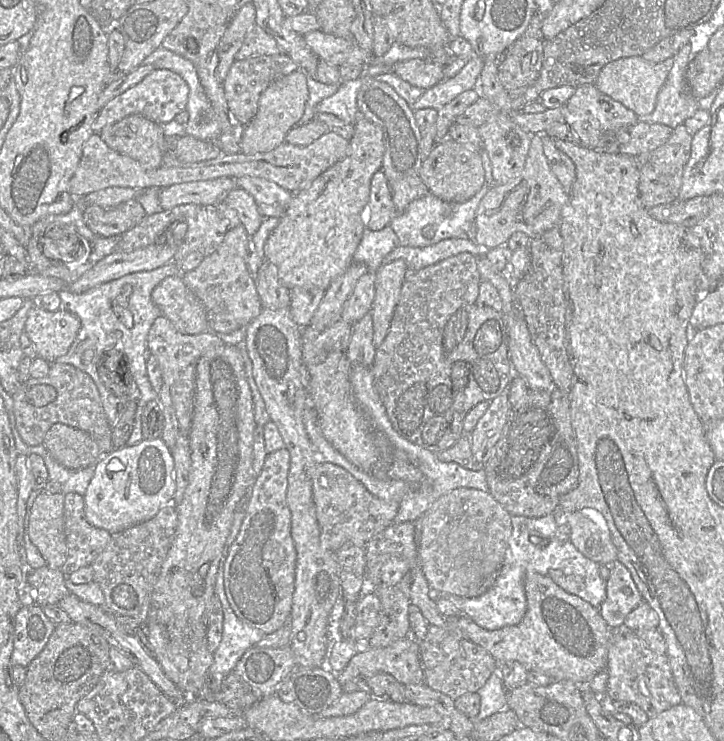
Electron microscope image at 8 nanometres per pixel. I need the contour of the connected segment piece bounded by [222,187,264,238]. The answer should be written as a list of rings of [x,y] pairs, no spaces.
[[[237,187],[225,196],[222,203],[237,211],[241,224],[244,225],[248,236],[251,238],[264,219],[253,196]]]

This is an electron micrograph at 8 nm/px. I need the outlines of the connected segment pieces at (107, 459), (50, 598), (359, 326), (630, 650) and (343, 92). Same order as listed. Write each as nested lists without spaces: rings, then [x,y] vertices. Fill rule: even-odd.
[[[162,438],[146,440],[129,446],[115,447],[95,463],[94,475],[85,492],[85,514],[87,521],[98,528],[115,534],[152,519],[163,507],[172,504],[176,482],[174,460],[171,449]]]
[[[47,566],[32,570],[26,576],[26,582],[34,589],[36,604],[44,607],[58,605],[71,593],[65,585],[66,576],[60,569],[51,569]]]
[[[371,311],[354,323],[351,327],[351,336],[346,352],[347,359],[354,365],[372,367],[376,348],[372,343],[373,320]]]
[[[614,630],[605,670],[608,681],[603,701],[606,704],[615,701],[633,703],[651,719],[682,703],[667,655],[653,652],[634,632]]]
[[[361,79],[343,81],[337,91],[317,105],[317,111],[331,113],[346,123],[356,121],[359,115],[357,95]]]

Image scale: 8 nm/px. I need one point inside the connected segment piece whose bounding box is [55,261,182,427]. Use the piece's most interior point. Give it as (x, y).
(117, 325)

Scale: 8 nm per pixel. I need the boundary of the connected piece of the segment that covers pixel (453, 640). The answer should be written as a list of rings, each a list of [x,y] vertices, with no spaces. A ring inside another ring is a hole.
[[[429,625],[419,644],[405,637],[387,647],[366,648],[357,652],[336,678],[342,685],[355,677],[369,678],[385,673],[402,685],[424,683],[454,700],[467,693],[476,693],[496,668],[497,662],[482,647],[453,632]]]

